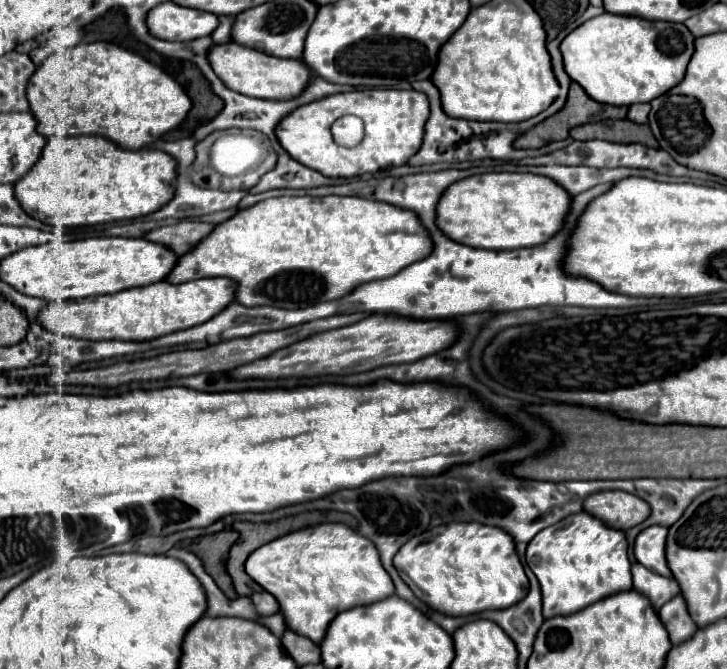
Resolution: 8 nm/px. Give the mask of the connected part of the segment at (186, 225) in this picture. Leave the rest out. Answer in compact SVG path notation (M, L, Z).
M181 221L169 227L157 227L145 235L145 239L153 243L167 245L175 255L183 255L191 251L203 237L213 231L213 225L201 221Z

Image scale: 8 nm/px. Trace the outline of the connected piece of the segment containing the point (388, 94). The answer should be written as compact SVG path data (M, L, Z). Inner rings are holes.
M363 89L363 91L351 91L351 93L335 93L329 97L323 97L321 101L313 101L309 105L301 105L295 111L291 111L287 117L279 121L275 127L275 135L281 143L281 147L301 164L317 169L319 173L325 173L327 177L353 177L353 175L363 175L363 173L375 173L387 167L399 167L409 161L411 155L417 153L423 141L423 127L429 117L429 101L425 93L419 91L397 91L397 89ZM343 115L357 115L363 125L365 125L365 137L359 145L351 147L341 147L335 143L331 125L343 117Z

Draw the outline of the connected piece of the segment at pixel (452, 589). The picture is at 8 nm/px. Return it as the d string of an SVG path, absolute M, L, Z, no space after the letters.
M453 521L449 525L439 525L437 529L429 529L417 537L411 537L393 557L393 565L417 599L447 615L469 615L485 609L505 609L509 605L515 605L527 591L527 577L515 553L513 539L497 527L479 523Z

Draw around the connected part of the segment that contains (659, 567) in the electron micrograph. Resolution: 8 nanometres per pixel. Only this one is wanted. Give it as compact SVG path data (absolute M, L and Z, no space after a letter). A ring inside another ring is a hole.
M651 525L643 529L635 537L633 555L643 567L651 569L653 573L671 577L671 571L665 561L665 537L667 537L667 529L661 525Z

